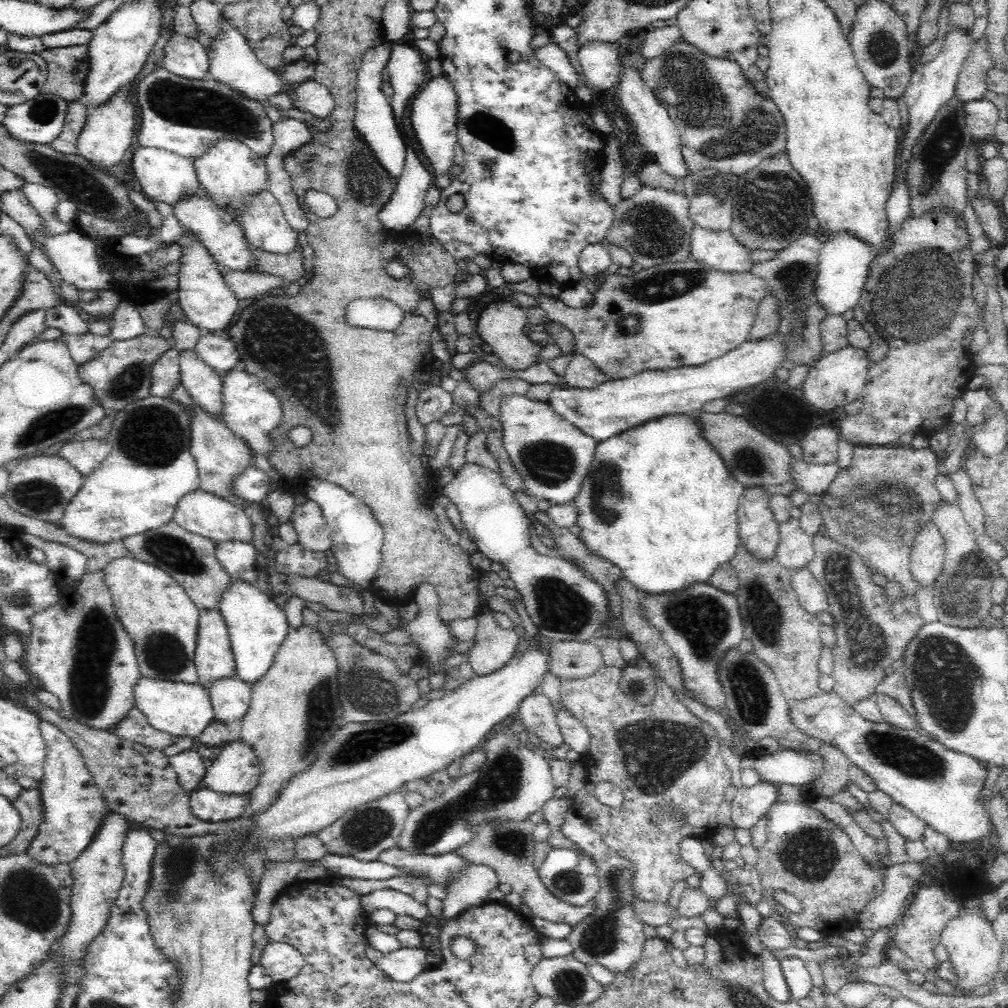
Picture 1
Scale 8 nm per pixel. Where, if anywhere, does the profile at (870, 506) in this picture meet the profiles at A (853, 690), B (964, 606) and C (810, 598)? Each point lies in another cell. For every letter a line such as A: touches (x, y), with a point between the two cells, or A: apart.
A: touches (851, 550)
B: touches (936, 509)
C: apart

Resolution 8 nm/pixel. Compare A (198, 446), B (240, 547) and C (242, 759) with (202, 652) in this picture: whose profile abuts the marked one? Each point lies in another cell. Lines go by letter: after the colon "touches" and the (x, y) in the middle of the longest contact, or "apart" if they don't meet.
A: apart
B: apart
C: apart

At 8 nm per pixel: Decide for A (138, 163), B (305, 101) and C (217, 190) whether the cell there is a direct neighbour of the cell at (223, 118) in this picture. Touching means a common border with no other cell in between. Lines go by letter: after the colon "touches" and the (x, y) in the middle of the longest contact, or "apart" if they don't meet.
A: touches (166, 150)
B: apart
C: touches (232, 138)

